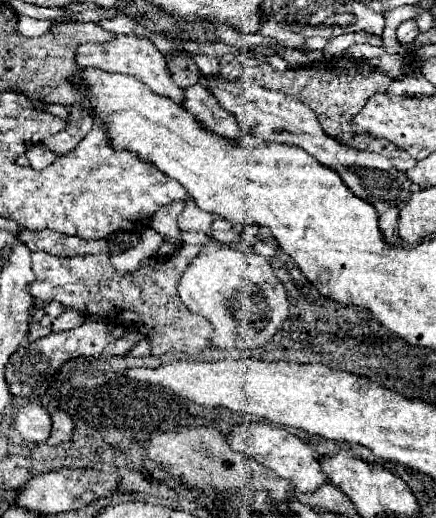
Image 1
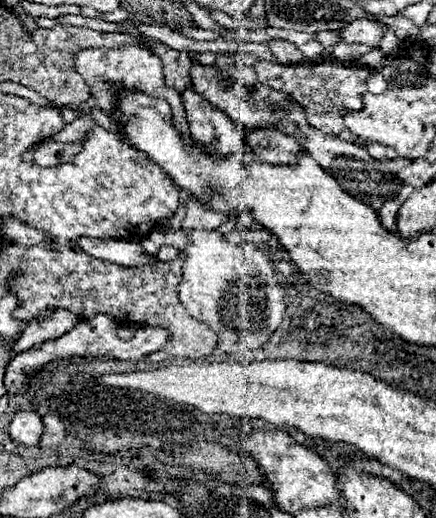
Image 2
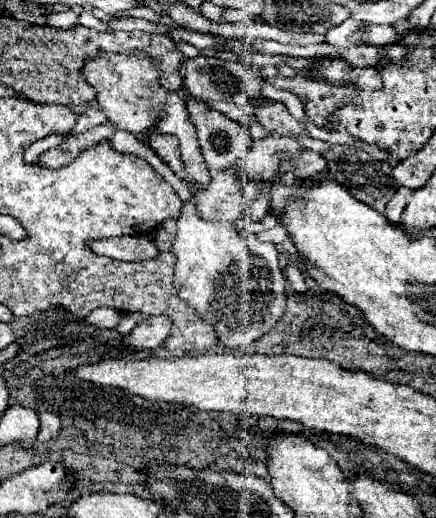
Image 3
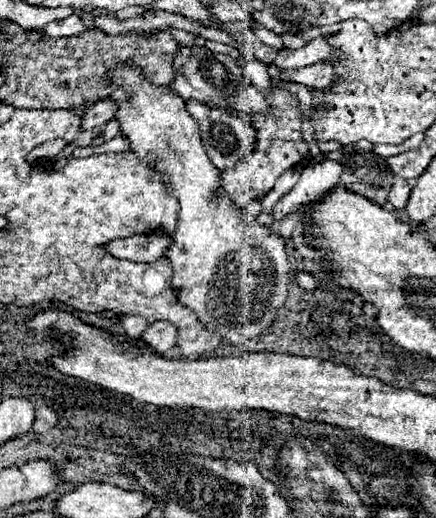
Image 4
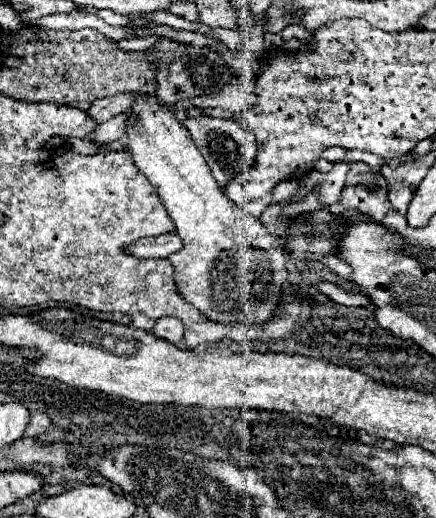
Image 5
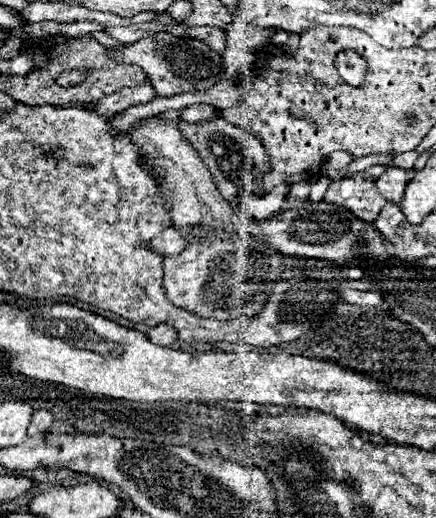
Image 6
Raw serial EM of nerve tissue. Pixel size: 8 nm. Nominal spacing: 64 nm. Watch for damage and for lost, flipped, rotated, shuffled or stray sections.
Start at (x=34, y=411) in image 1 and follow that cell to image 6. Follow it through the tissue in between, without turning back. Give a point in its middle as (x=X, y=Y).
(x=8, y=427)

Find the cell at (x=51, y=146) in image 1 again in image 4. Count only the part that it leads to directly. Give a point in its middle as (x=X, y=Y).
(x=100, y=113)

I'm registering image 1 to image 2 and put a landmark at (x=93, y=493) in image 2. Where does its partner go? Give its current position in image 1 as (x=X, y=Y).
(x=93, y=491)

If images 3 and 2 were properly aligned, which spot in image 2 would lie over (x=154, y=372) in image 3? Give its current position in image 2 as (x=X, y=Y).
(x=159, y=378)

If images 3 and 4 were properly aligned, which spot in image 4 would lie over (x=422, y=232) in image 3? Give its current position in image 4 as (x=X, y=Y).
(x=427, y=225)

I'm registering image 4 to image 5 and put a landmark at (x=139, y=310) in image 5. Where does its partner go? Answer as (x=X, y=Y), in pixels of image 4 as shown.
(x=137, y=313)

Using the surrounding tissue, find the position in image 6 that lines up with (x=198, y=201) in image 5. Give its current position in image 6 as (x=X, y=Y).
(x=198, y=201)

